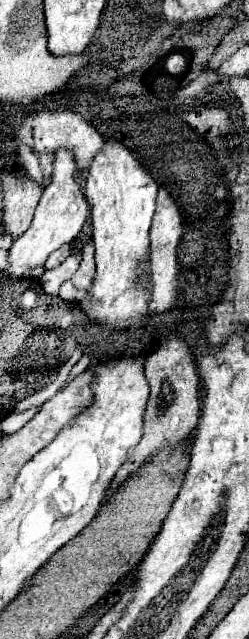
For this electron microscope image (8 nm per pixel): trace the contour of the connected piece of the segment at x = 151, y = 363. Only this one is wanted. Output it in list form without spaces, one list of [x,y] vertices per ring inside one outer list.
[[[170,336],[164,342],[160,342],[158,350],[154,350],[154,354],[150,354],[146,358],[144,370],[146,370],[146,378],[148,378],[148,386],[150,386],[150,398],[148,398],[146,412],[144,412],[144,432],[142,432],[140,442],[132,448],[130,460],[118,470],[116,478],[112,480],[106,500],[112,494],[116,494],[116,490],[120,488],[120,482],[124,482],[124,478],[128,478],[128,474],[134,474],[140,466],[150,462],[160,450],[174,448],[176,444],[186,440],[198,424],[198,414],[200,414],[198,376],[196,376],[192,354],[188,352],[184,340]]]

